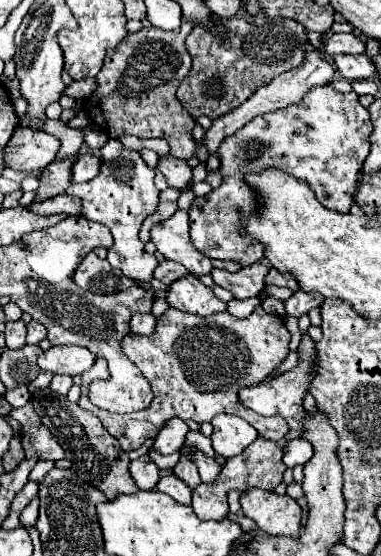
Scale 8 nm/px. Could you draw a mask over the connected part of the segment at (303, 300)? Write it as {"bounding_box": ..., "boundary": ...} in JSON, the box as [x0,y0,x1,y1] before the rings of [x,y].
{"bounding_box":[284,291,324,317],"boundary":[[[296,291],[290,299],[286,299],[284,301],[284,307],[286,307],[286,313],[288,315],[292,315],[292,317],[300,317],[302,313],[308,313],[312,307],[318,307],[318,305],[322,305],[322,301],[324,301],[324,297],[316,291],[312,291],[312,293],[306,293],[306,291]]]}

